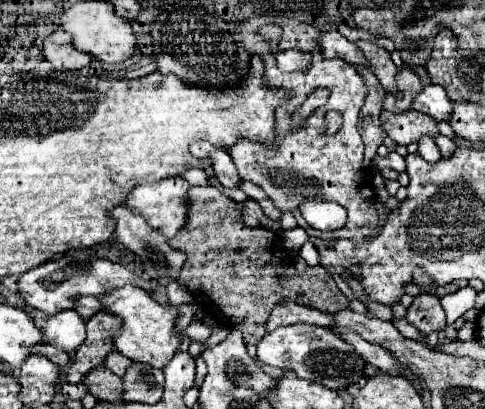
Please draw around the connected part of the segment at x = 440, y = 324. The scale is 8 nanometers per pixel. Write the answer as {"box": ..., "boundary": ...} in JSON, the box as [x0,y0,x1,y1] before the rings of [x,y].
{"box":[406,294,446,332],"boundary":[[[422,294],[416,296],[412,306],[408,308],[408,316],[406,320],[416,326],[420,332],[436,332],[436,330],[444,330],[446,326],[446,314],[440,306],[440,298],[430,296],[430,294]]]}

